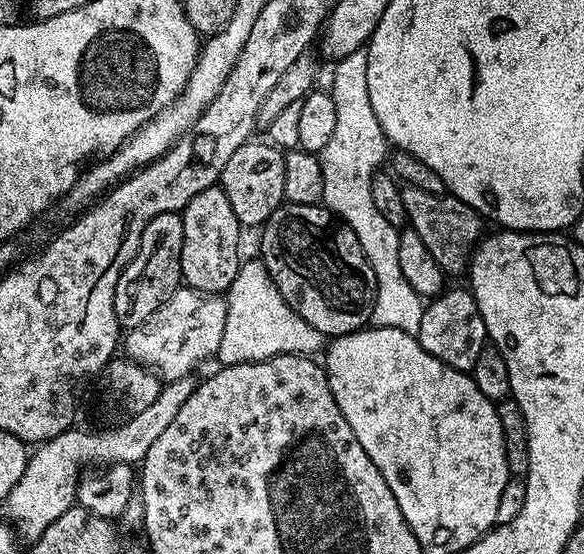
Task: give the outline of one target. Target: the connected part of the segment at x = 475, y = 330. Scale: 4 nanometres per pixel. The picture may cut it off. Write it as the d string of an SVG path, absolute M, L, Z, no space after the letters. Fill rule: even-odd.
M468 287L449 290L442 291L425 304L423 322L419 322L415 335L423 350L439 358L439 362L460 372L472 373L475 362L479 362L479 354L487 346L483 314L479 314L479 306Z

